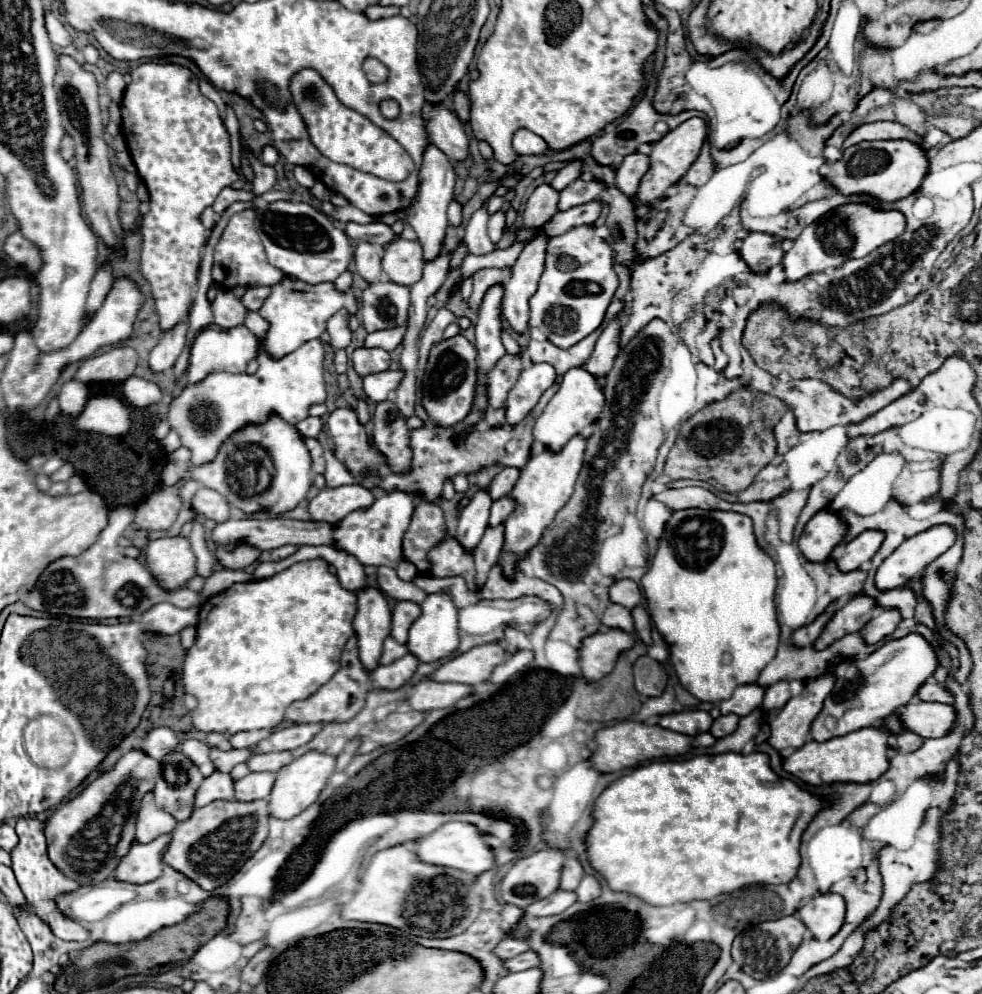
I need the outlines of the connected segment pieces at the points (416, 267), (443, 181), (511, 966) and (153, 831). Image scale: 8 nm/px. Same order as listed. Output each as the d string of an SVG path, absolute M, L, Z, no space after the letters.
M403 237L387 245L383 257L383 273L399 285L415 285L421 279L425 259L421 257L421 245Z
M431 141L425 147L423 153L423 165L419 171L419 189L411 205L405 209L409 225L417 231L417 241L423 245L425 259L433 259L439 255L443 247L443 239L447 233L447 205L453 199L453 187L455 187L455 171L451 161L433 145Z
M527 951L527 953L517 955L517 957L513 957L513 959L505 959L503 963L505 963L505 967L507 967L509 971L525 971L525 969L537 967L537 965L541 963L541 959L537 957L537 953Z
M147 793L141 801L139 813L137 813L137 833L135 833L135 841L141 843L149 843L153 839L157 839L159 835L171 833L175 829L177 821L173 821L173 817L169 817L169 813L165 813L163 809L159 809L153 801L153 795Z

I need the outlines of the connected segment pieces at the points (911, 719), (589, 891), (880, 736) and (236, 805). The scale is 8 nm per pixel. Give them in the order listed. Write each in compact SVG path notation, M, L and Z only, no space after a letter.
M917 703L901 709L901 719L907 729L921 737L945 737L953 729L957 713L945 703Z
M585 875L581 879L581 885L577 887L577 895L579 895L579 901L583 903L597 899L601 895L601 879L595 875Z
M863 727L843 737L833 737L829 741L817 743L809 741L801 749L795 749L785 759L785 771L793 773L807 785L831 785L833 781L855 781L867 783L881 777L889 769L889 737L891 733L883 727Z
M265 799L251 801L251 803L239 803L239 801L213 801L205 807L199 807L193 811L193 817L189 821L181 821L177 829L171 833L171 843L163 855L163 861L171 865L175 871L183 873L191 881L195 881L205 891L215 891L217 887L225 885L247 861L249 855L253 855L267 839L269 835L269 803Z

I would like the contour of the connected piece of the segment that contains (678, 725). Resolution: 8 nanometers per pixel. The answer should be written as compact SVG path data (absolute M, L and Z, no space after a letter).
M689 709L689 711L681 711L681 713L663 715L659 725L665 729L671 729L671 731L677 731L677 733L685 733L685 735L699 735L699 733L711 729L713 717L707 711Z

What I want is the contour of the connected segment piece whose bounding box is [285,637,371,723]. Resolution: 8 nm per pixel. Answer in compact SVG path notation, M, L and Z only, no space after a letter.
M351 637L341 655L341 669L331 677L331 681L321 685L321 689L313 693L309 699L291 703L285 711L285 719L289 723L343 723L343 721L349 721L361 711L369 689L371 689L369 675L365 673L365 669L361 669L361 659L357 657L357 639Z

